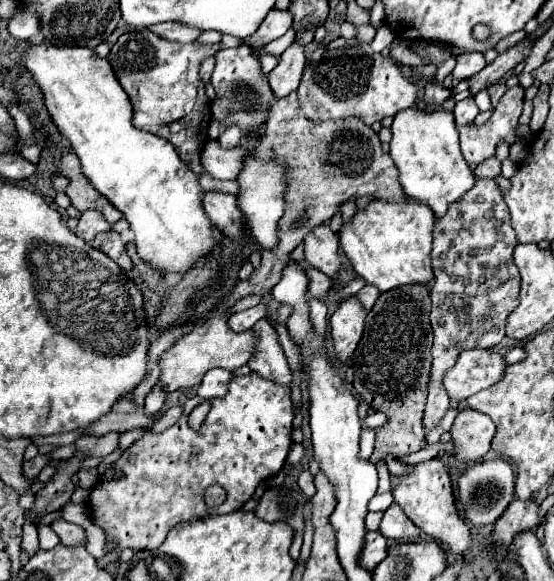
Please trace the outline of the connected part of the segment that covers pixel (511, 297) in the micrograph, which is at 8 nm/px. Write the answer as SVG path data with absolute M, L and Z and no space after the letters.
M479 178L465 194L457 206L449 208L445 218L439 218L433 228L433 250L431 250L431 264L435 274L435 284L431 288L431 328L433 328L433 368L431 368L431 384L427 394L427 406L423 416L423 426L433 430L441 424L445 412L449 410L449 398L437 382L441 382L441 374L453 366L457 354L463 348L493 348L505 336L505 320L517 306L519 294L519 274L517 266L513 264L513 250L517 246L517 238L513 228L509 226L509 210L505 210L505 202L501 198L501 190L493 180Z

